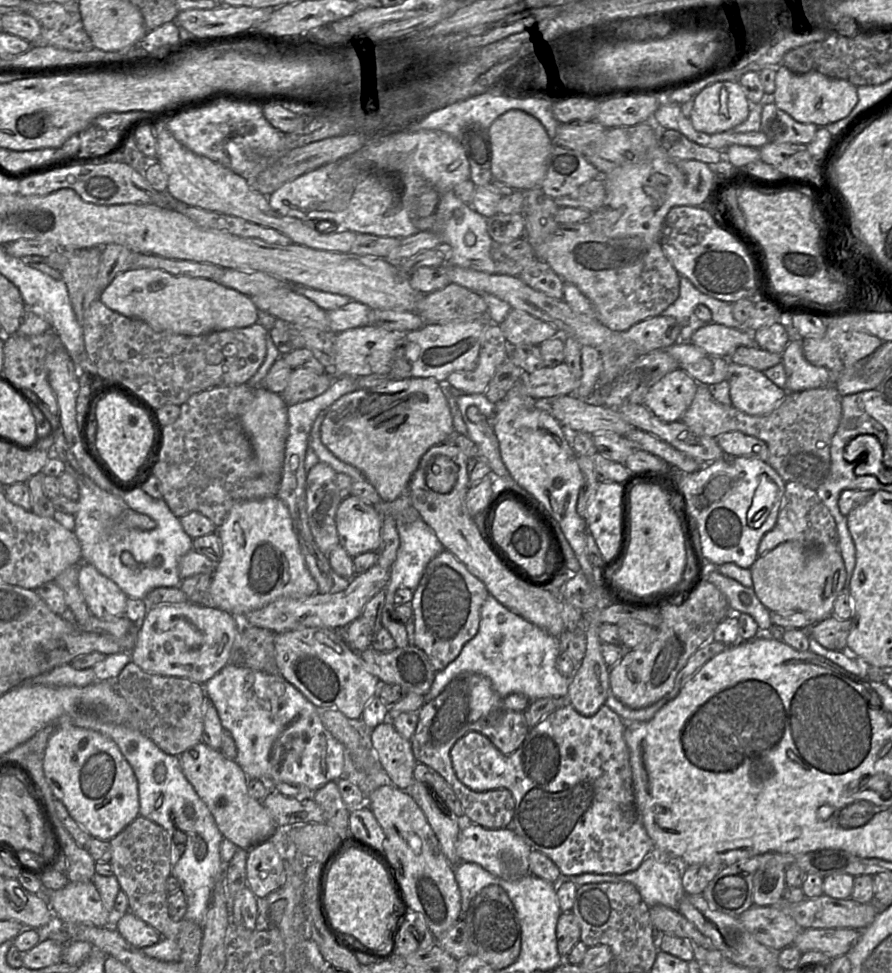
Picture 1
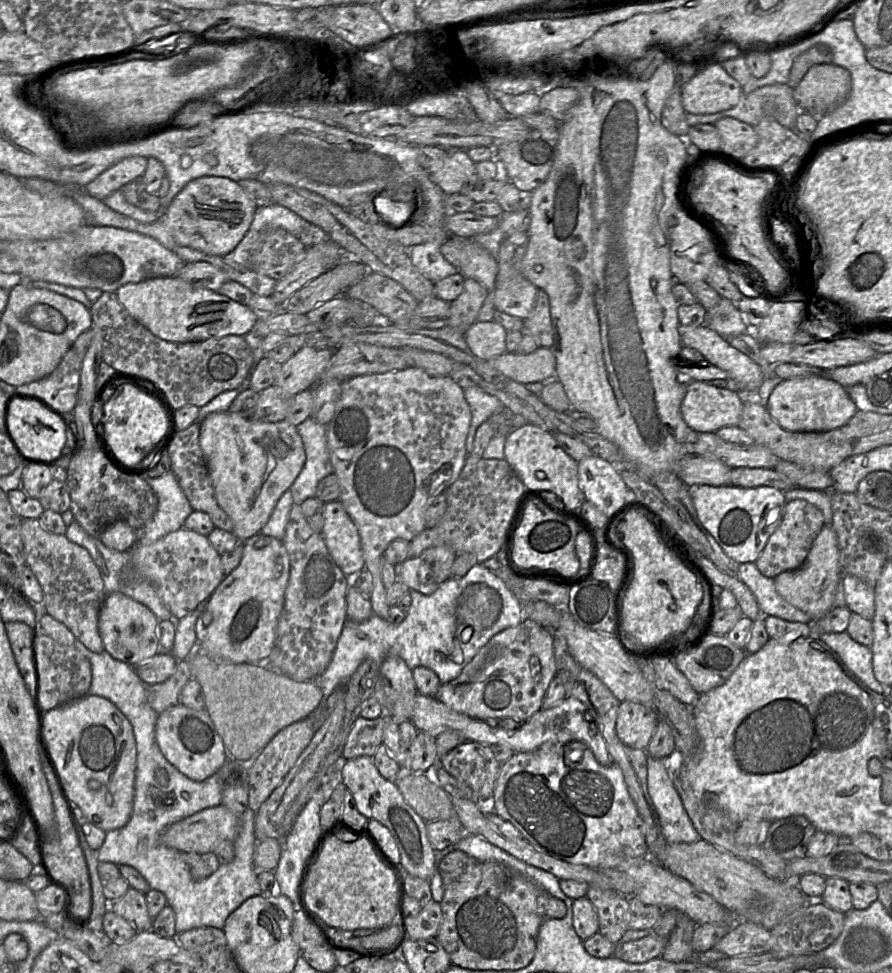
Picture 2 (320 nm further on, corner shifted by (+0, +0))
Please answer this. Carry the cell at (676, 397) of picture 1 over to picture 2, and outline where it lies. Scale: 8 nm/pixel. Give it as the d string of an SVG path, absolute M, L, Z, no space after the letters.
M690 381L681 404L681 414L696 433L716 432L725 426L737 426L744 395L737 390L717 388L704 381Z

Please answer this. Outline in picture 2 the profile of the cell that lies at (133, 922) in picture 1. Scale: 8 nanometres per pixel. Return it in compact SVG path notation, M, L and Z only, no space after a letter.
M129 887L125 895L111 903L109 908L131 923L137 931L151 930L153 919L148 914L144 893Z

